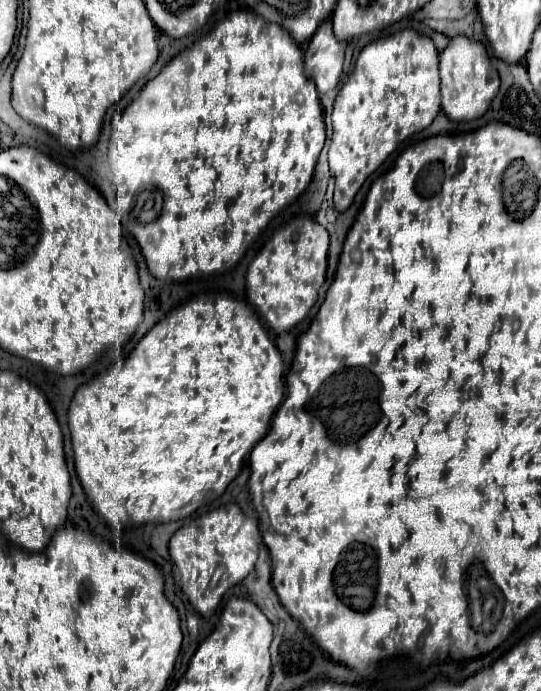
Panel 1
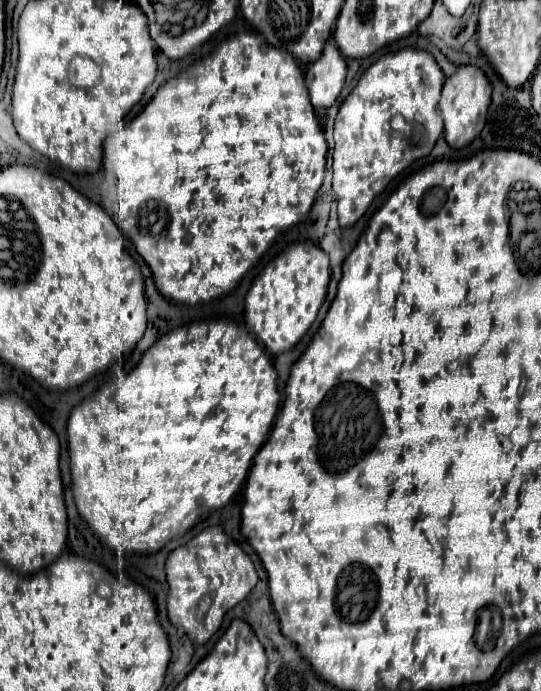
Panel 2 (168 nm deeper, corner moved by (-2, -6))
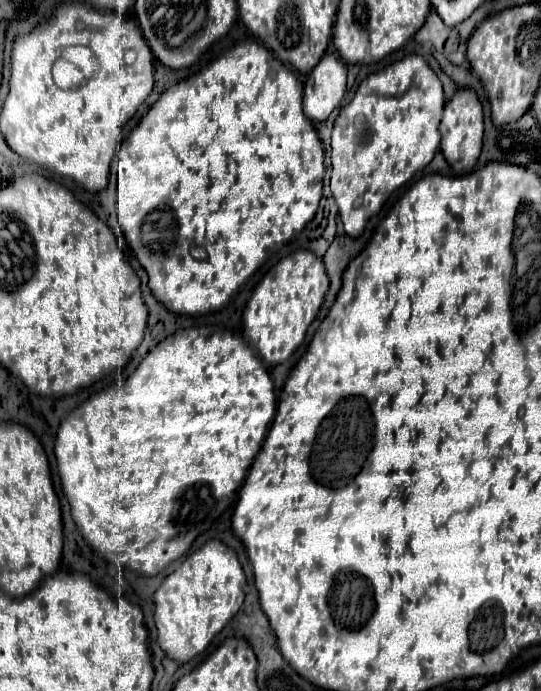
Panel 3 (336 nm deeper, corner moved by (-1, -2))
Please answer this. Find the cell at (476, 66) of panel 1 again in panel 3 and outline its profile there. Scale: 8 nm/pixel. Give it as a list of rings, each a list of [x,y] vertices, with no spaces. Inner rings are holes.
[[[457,90],[457,94],[445,104],[445,114],[441,120],[441,152],[455,174],[463,176],[475,170],[477,158],[481,154],[483,138],[483,106],[473,90]]]

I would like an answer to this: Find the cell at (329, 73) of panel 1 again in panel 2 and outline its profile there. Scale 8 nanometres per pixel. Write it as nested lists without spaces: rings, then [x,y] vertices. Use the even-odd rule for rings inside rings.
[[[328,42],[310,70],[306,68],[306,86],[314,108],[328,108],[336,102],[346,78],[346,60],[336,50],[334,42]]]

